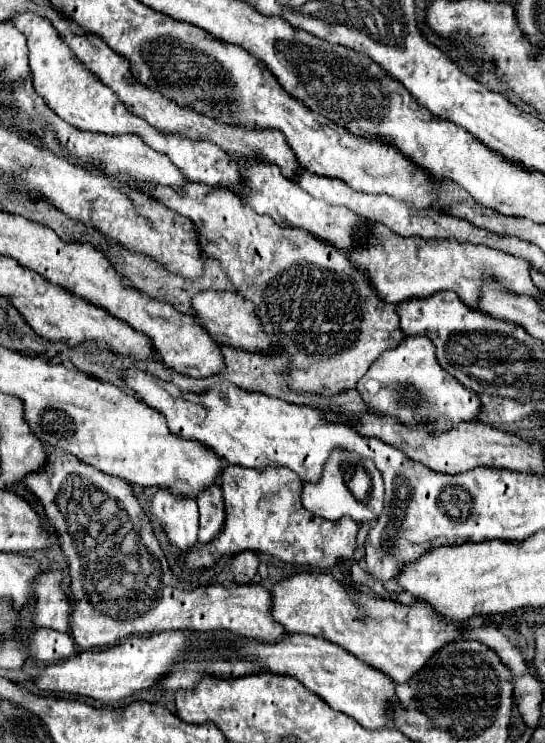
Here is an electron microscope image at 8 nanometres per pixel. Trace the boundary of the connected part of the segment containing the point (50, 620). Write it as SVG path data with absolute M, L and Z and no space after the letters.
M60 571L40 573L34 579L34 593L36 593L34 623L54 631L68 631L68 617L72 605L68 597L62 593L60 583L62 583Z

